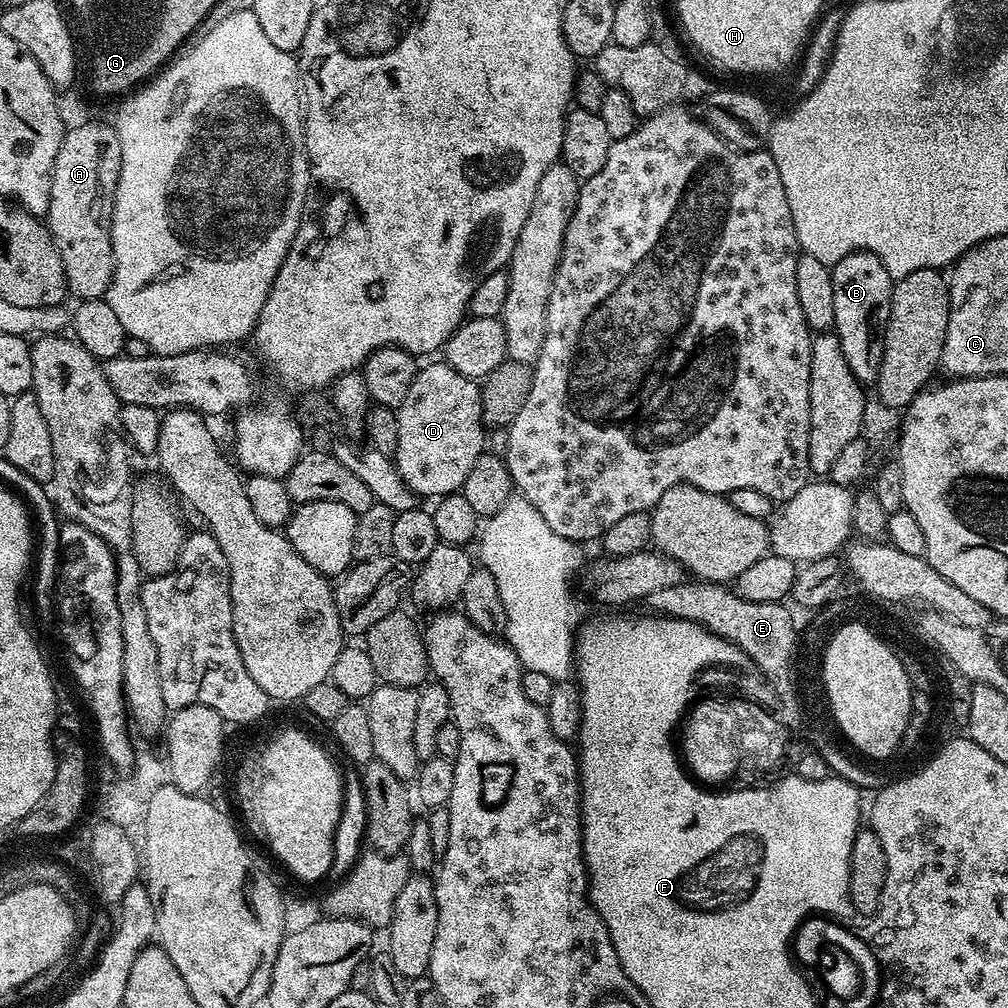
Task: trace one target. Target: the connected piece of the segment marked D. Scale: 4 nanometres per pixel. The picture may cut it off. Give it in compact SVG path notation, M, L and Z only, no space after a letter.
M439 363L428 364L425 368L423 365L417 371L414 382L410 382L410 391L407 392L406 399L402 401L402 406L396 409L398 446L394 463L398 474L402 474L402 482L406 482L406 486L410 486L410 490L420 498L439 498L459 493L471 468L486 448L486 425L482 418L480 384L473 377L464 376L458 370L454 370L451 364Z

